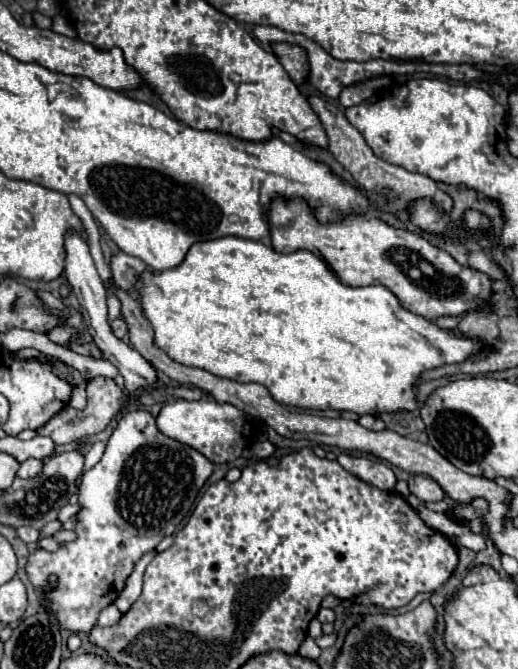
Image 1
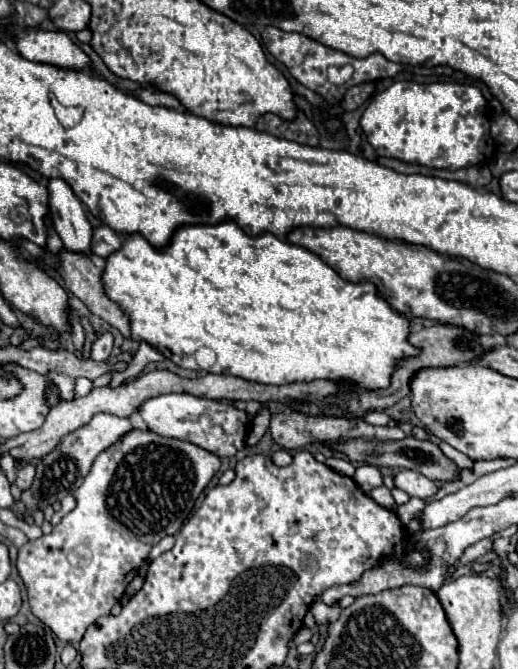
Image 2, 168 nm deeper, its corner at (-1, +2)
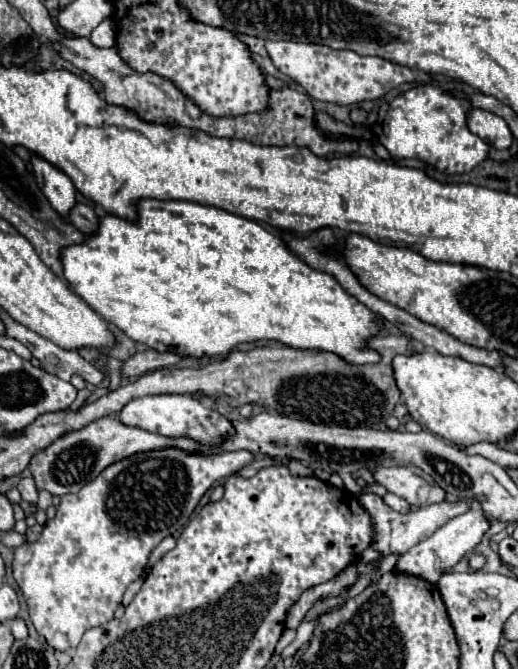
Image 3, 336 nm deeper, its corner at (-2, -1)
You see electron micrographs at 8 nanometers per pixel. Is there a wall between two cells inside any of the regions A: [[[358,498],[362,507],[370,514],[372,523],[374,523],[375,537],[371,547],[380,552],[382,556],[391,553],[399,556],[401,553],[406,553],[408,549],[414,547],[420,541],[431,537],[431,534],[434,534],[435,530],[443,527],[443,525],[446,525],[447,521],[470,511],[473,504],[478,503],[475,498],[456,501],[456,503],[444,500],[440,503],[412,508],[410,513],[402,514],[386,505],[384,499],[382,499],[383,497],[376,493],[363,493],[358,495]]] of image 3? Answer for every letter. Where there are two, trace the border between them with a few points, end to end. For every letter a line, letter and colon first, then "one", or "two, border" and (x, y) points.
A: one

